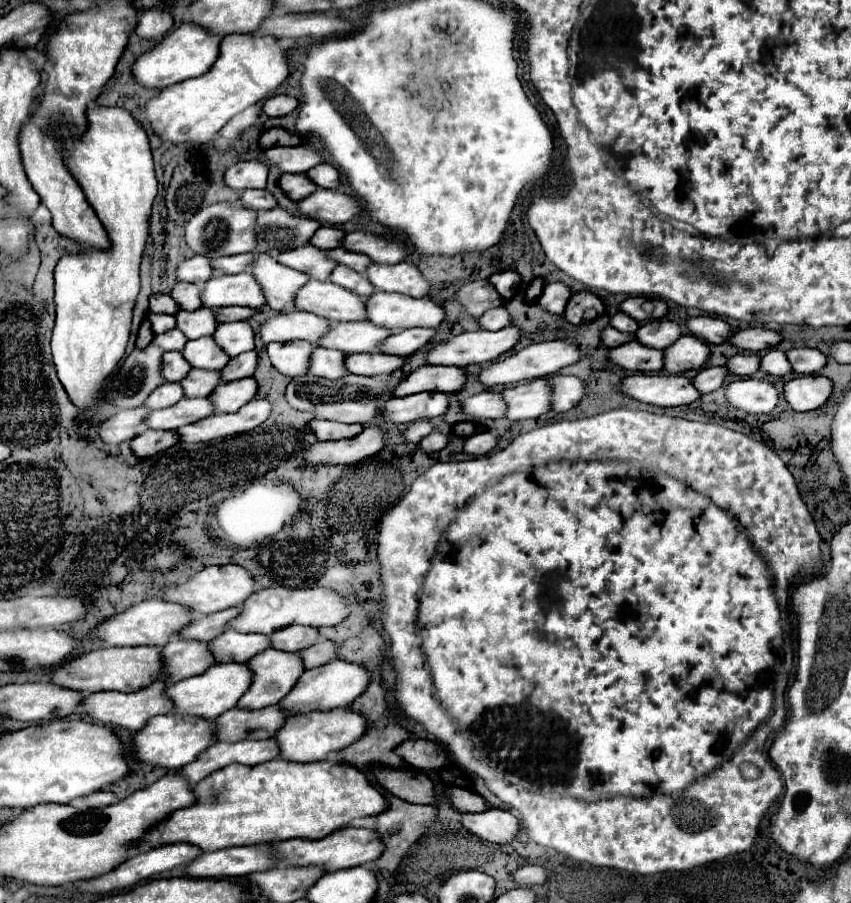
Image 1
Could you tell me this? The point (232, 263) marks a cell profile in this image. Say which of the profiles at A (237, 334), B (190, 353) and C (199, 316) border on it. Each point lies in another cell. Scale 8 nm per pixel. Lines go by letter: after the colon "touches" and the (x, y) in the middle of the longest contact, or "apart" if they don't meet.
A: apart
B: apart
C: apart

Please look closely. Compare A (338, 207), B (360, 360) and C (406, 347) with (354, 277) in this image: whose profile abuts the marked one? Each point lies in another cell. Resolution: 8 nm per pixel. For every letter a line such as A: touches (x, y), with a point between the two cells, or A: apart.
A: apart
B: apart
C: apart

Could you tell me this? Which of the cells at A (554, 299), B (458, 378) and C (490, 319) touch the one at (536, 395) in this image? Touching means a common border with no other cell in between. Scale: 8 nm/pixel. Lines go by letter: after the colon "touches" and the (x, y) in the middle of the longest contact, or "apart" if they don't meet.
A: apart
B: apart
C: apart

